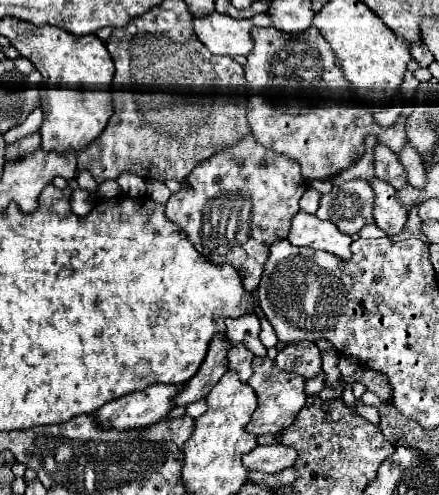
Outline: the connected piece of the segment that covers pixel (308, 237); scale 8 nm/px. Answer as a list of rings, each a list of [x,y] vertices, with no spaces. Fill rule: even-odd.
[[[297,212],[291,218],[291,228],[287,240],[293,246],[309,246],[313,250],[327,250],[343,260],[351,258],[351,236],[341,234],[335,224],[319,220],[315,214]]]

